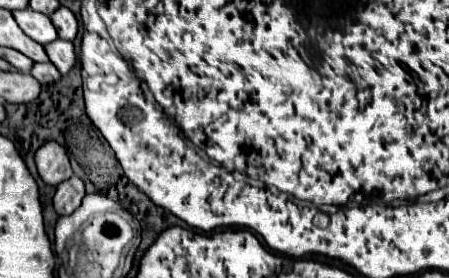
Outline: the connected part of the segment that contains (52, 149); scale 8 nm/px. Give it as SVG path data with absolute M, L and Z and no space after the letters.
M57 141L43 143L39 147L39 151L35 153L35 163L37 163L39 177L47 185L59 185L61 181L65 181L73 175L69 155L67 155L65 147L59 145Z

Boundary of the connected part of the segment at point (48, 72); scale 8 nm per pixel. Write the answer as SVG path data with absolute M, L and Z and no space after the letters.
M45 61L45 63L35 63L31 69L31 75L41 83L41 85L51 85L55 81L61 79L61 73L57 71L57 67L53 67L53 63Z

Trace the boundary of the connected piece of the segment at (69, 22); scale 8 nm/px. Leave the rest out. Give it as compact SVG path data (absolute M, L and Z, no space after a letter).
M59 7L51 15L51 21L53 21L53 25L55 25L55 29L57 29L57 33L59 33L61 39L67 39L67 41L73 41L75 39L79 23L77 23L77 19L75 19L75 15L73 15L71 9Z

